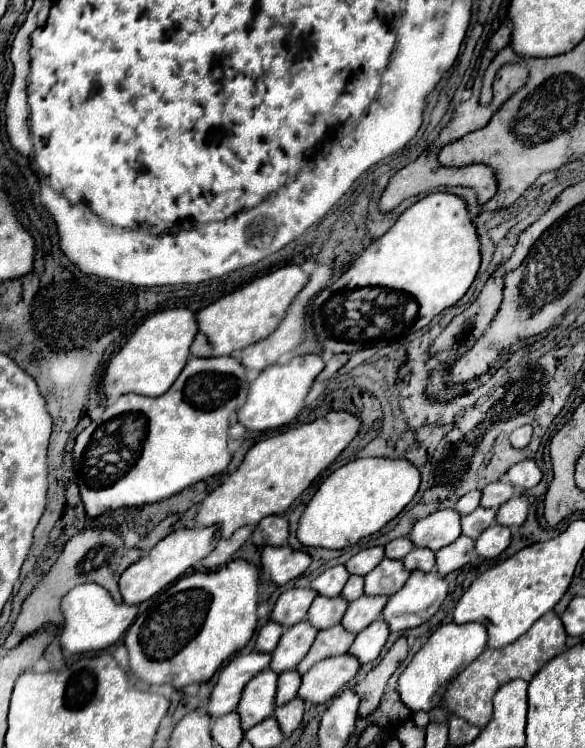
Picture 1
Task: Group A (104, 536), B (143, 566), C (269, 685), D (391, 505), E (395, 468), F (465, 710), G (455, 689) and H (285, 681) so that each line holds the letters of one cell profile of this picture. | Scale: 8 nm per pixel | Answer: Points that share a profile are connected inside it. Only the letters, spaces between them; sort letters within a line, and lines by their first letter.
A
B
C
D E
F G
H

